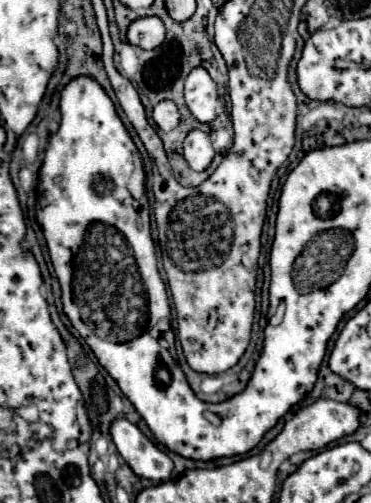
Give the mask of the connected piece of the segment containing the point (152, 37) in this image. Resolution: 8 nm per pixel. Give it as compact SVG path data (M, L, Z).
M157 16L137 18L129 24L127 40L143 50L153 50L165 40L165 26Z

